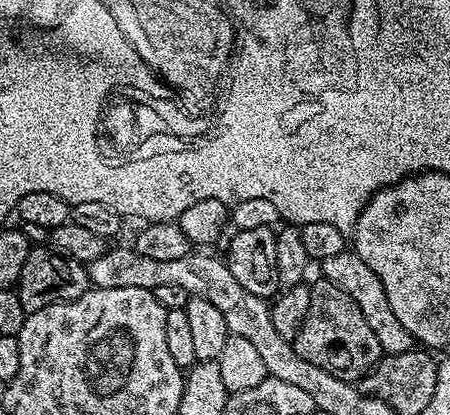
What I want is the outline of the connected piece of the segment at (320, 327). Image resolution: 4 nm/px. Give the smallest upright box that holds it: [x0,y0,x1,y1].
[293,279,384,381]

